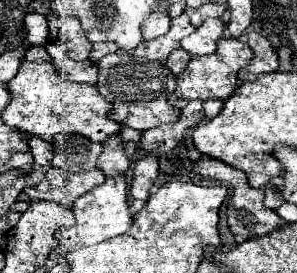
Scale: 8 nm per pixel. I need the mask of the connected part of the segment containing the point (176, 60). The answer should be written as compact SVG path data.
M178 48L178 50L174 50L168 58L166 58L166 66L172 70L172 74L174 76L178 76L184 68L186 68L186 64L190 62L190 54L186 54L186 50L182 50L182 48Z

